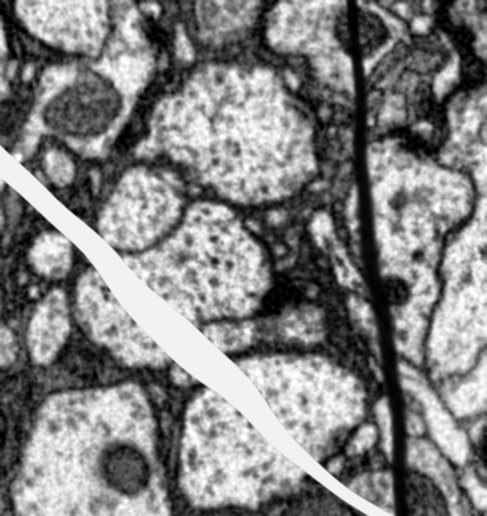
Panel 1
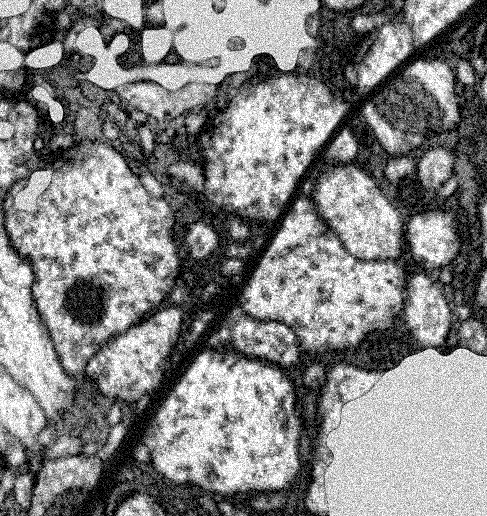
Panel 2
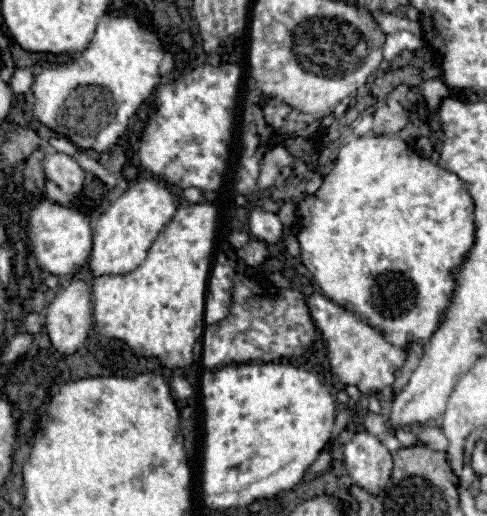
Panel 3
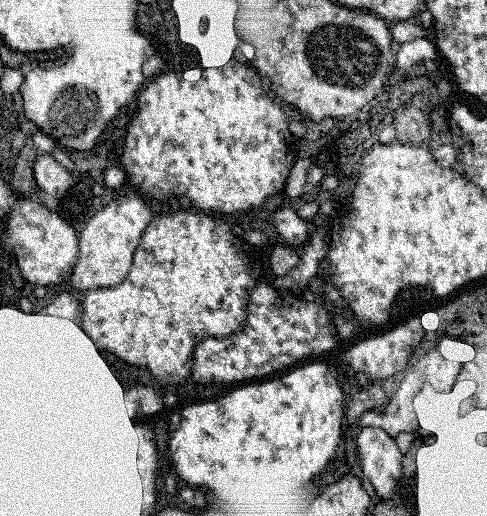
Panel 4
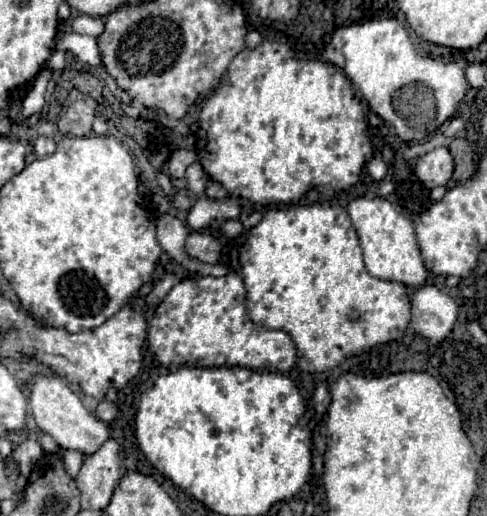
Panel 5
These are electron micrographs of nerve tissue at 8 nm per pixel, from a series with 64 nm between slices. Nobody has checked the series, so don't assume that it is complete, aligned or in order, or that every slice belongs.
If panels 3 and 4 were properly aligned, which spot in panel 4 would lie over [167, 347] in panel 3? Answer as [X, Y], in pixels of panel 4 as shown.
[160, 357]

